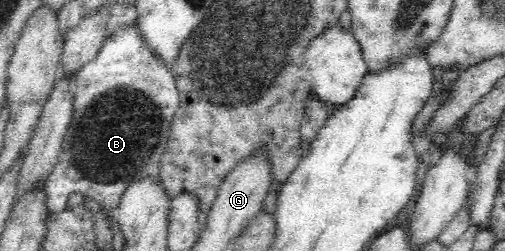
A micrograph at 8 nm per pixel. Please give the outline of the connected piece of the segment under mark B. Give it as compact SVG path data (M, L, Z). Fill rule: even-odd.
M136 28L114 32L104 40L93 60L73 79L72 119L61 142L58 161L42 187L50 214L66 210L70 196L92 197L102 208L118 208L124 192L135 183L150 180L162 187L161 157L166 150L179 94L171 71L142 44Z

